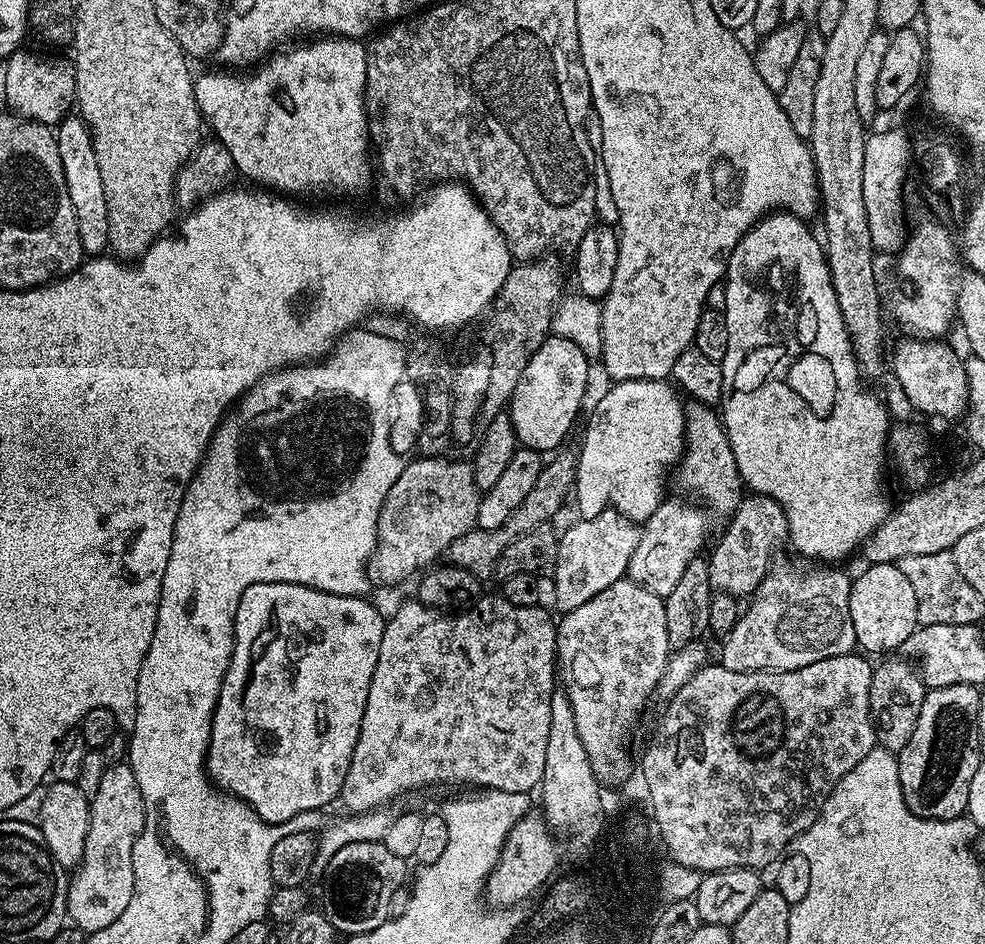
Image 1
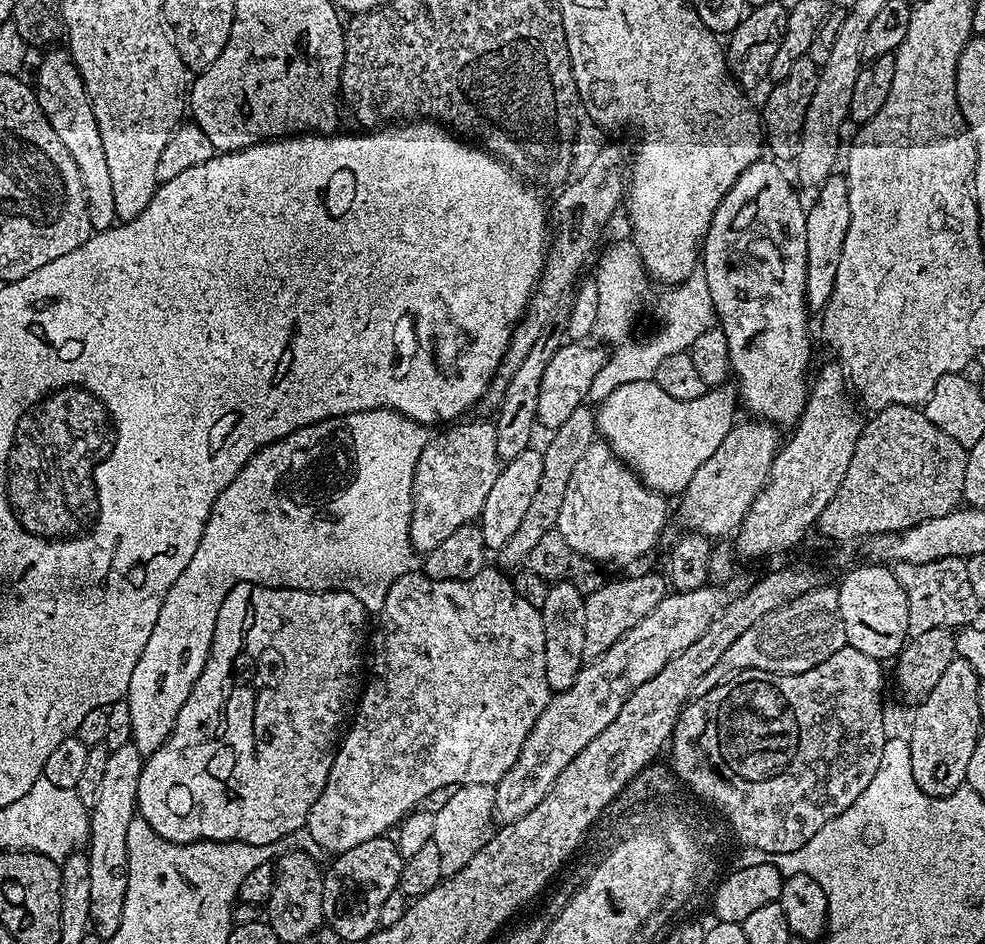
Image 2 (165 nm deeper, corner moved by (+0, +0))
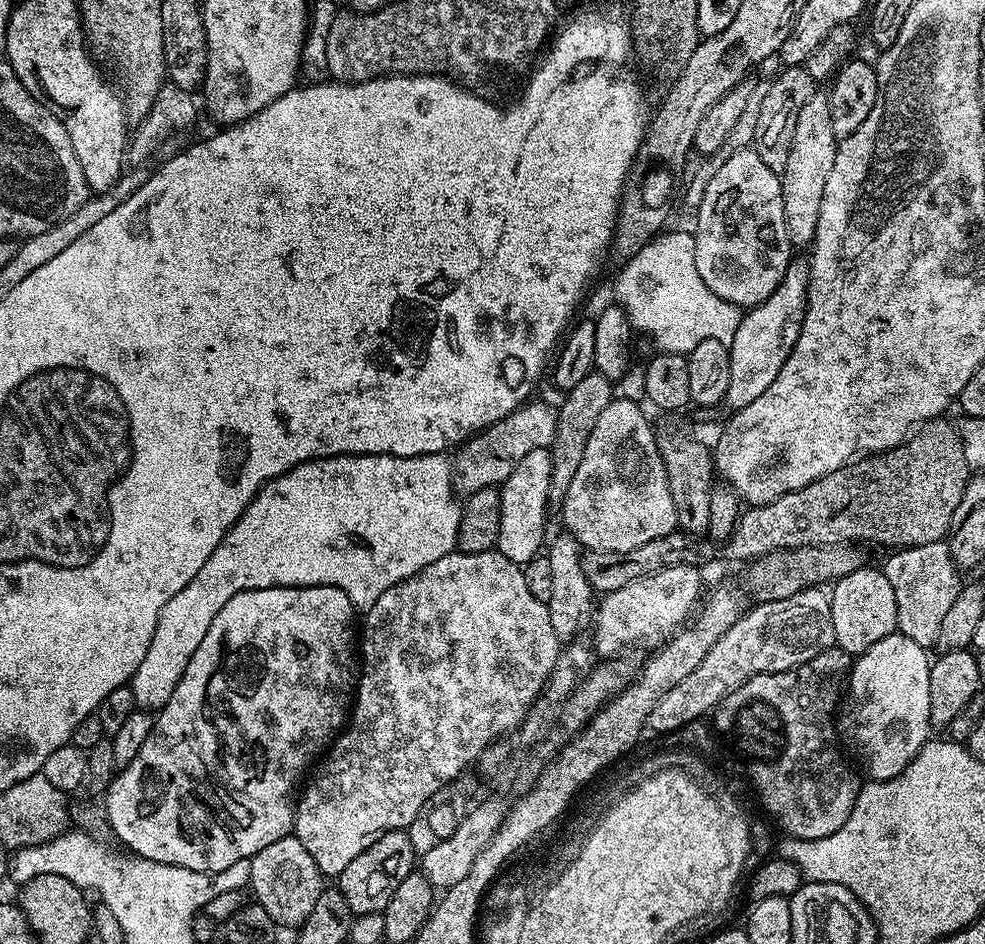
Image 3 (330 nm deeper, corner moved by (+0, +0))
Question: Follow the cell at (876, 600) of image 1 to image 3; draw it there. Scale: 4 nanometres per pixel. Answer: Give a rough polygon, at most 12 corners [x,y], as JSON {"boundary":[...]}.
{"boundary":[[879,567],[830,588],[835,647],[859,654],[897,631],[894,590]]}

